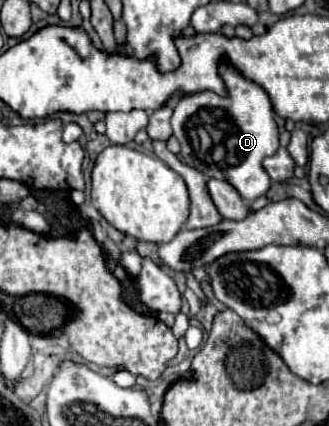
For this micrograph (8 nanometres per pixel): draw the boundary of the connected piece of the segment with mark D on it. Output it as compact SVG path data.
M226 59L218 65L220 77L226 83L226 97L212 91L198 91L178 97L172 115L174 137L182 145L186 165L198 169L212 179L228 181L242 199L254 201L270 189L270 177L262 167L262 159L278 149L278 125L268 93L254 81L246 79Z

